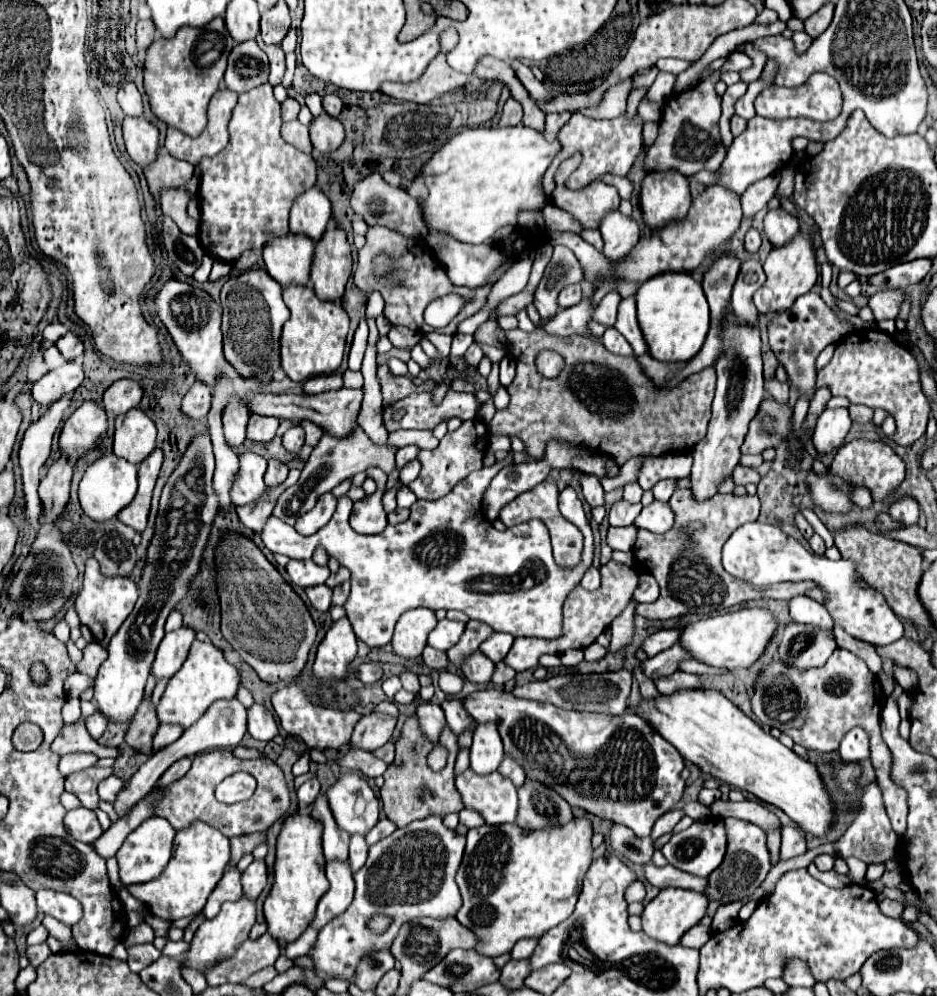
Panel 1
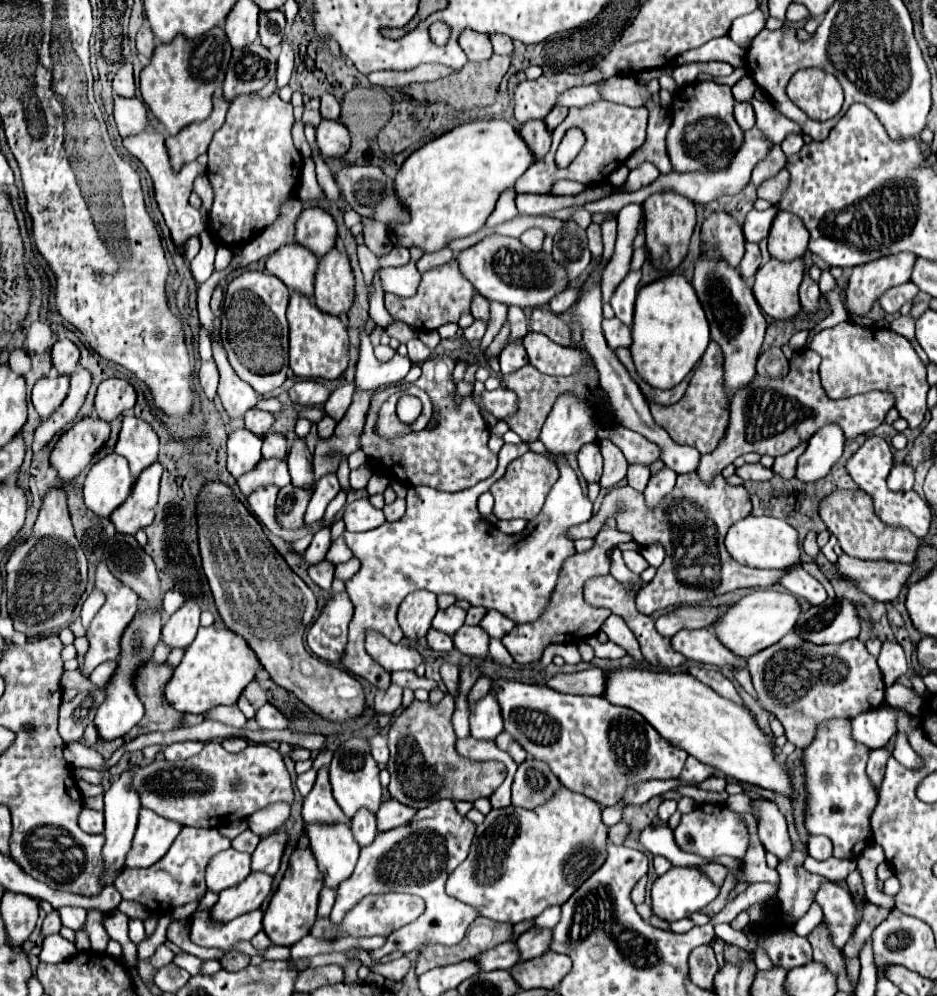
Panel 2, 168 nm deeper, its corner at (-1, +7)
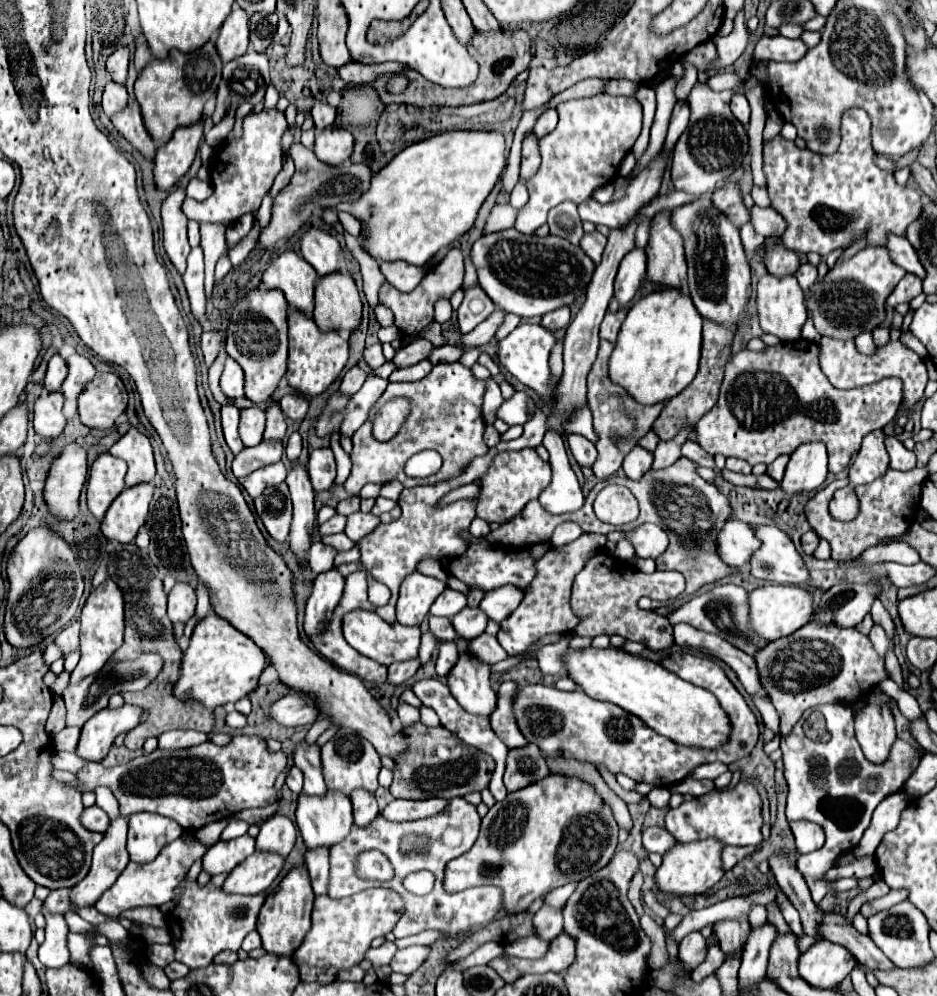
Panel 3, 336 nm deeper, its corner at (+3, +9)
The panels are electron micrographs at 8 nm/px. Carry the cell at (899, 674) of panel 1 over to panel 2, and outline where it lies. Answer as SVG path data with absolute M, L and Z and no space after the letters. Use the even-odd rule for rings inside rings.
M884 640L880 656L878 656L878 666L882 670L884 684L892 686L892 682L896 682L908 670L908 662L906 662L902 646L898 642Z

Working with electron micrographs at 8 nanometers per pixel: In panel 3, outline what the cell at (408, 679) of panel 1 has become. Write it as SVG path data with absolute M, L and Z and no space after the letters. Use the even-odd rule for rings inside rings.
M354 610L344 616L344 638L352 648L356 648L360 654L376 660L382 666L390 666L394 662L406 662L418 658L418 648L420 648L420 628L414 626L400 626L398 622L394 626L386 624L378 614L364 612L364 610Z

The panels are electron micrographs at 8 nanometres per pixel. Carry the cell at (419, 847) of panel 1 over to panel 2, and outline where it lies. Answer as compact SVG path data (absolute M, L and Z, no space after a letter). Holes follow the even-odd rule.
M454 800L432 802L428 808L418 810L408 824L388 832L378 832L374 842L368 848L360 850L360 858L352 876L344 880L344 884L340 884L330 920L340 924L344 914L354 904L358 904L358 900L362 900L366 894L408 892L424 898L426 912L422 912L422 916L410 922L408 926L392 932L386 944L380 950L372 952L372 958L380 960L382 956L394 950L402 950L408 954L426 944L442 944L442 946L460 944L460 940L466 934L466 928L480 914L476 912L476 908L448 896L444 886L448 874L468 856L474 832L476 832L474 822L470 822L466 816L460 816L456 812Z

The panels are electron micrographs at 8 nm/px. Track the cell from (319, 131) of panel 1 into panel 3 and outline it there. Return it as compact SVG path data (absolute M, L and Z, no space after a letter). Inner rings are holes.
M324 128L316 136L314 144L314 154L328 164L342 164L344 160L350 158L354 146L354 138L348 130L344 128Z

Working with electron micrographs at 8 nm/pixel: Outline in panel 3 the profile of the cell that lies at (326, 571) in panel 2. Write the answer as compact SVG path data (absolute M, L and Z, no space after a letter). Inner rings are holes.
M314 542L310 546L310 552L308 552L308 564L310 564L314 574L322 574L326 570L332 570L334 556L336 556L334 548L330 548L330 546L322 544L322 542Z

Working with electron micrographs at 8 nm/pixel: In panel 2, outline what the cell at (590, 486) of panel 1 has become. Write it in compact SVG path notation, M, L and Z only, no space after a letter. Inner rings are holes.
M596 442L586 444L578 452L578 466L586 482L598 482L602 476L602 454Z

